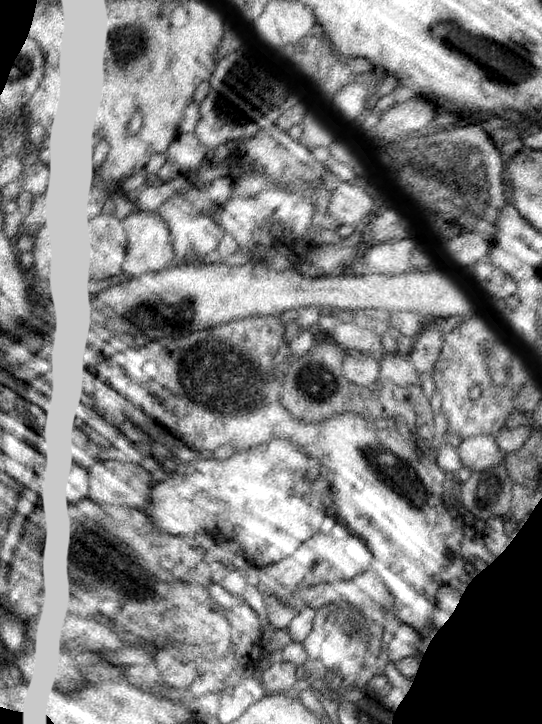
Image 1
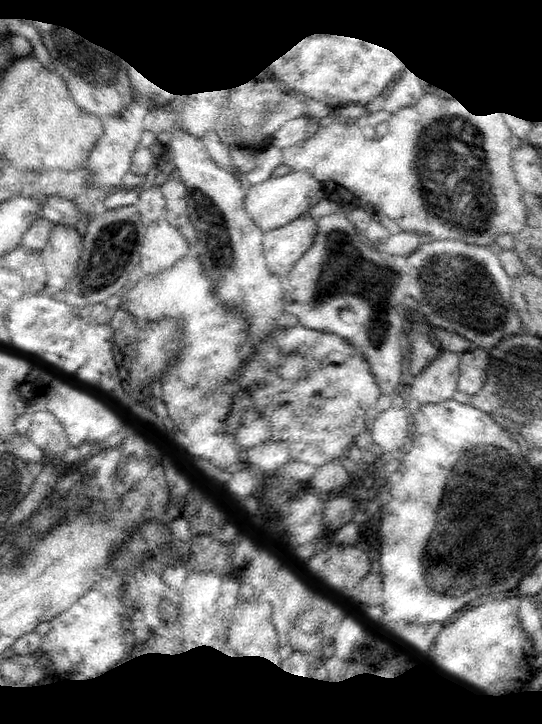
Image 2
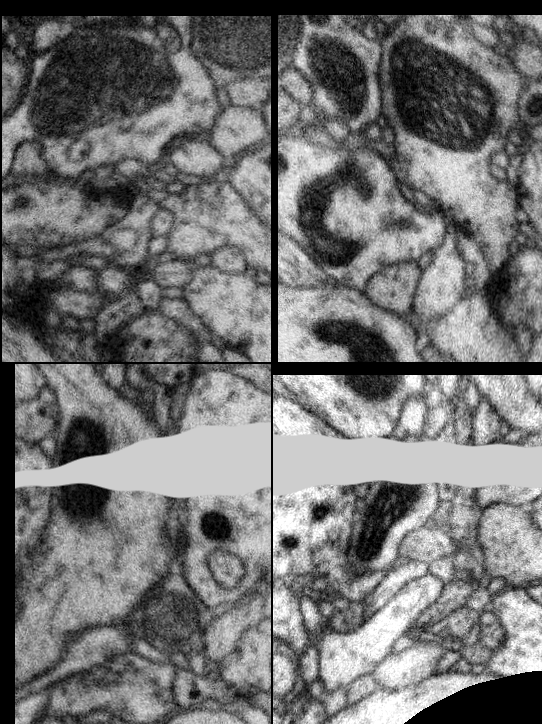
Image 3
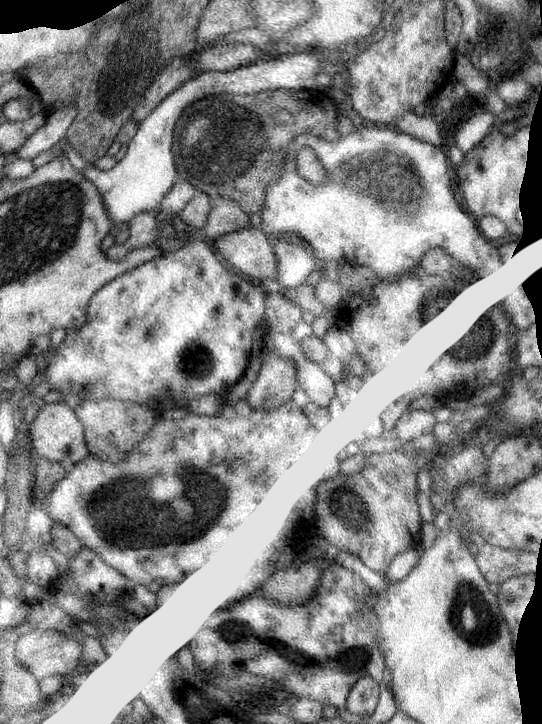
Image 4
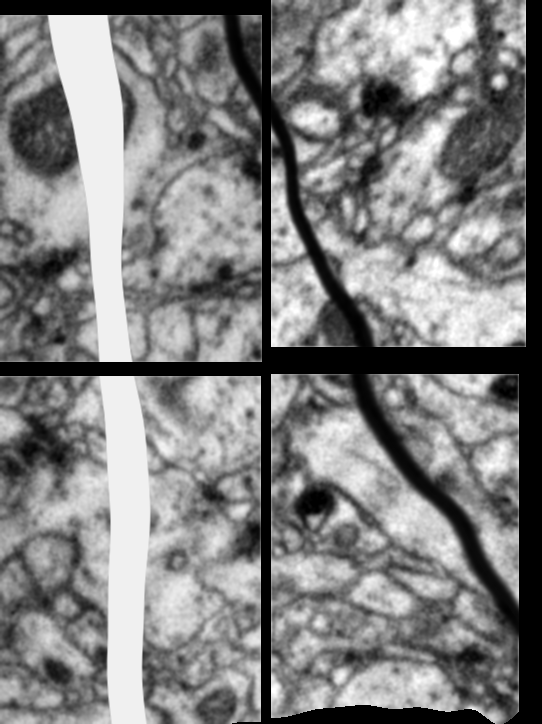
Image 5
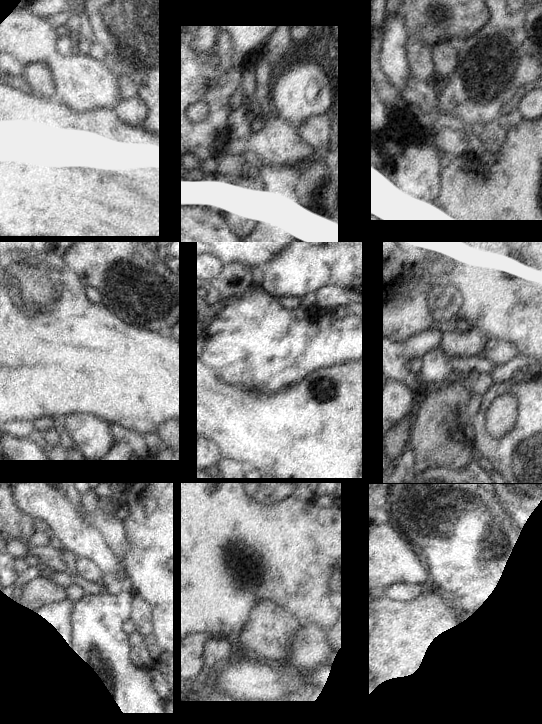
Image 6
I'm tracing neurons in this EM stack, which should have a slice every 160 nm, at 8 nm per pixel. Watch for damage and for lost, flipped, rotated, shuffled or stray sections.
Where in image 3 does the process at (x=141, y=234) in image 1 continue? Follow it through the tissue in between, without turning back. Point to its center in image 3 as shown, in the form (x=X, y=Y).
(x=393, y=288)

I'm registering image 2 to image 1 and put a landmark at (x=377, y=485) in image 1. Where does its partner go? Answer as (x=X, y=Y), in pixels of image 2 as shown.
(x=119, y=478)

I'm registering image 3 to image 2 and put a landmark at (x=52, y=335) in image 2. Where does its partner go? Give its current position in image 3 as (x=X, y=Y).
(x=329, y=542)

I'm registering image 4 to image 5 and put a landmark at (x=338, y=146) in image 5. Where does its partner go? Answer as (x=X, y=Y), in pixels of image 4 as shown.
(x=315, y=274)

